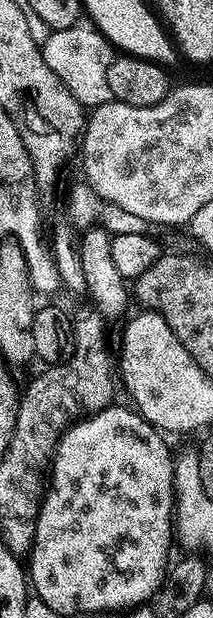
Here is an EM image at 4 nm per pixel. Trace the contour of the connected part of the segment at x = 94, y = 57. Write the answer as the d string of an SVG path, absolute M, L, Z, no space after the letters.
M78 25L50 31L47 41L40 44L43 61L47 61L47 69L63 81L63 85L79 101L81 106L92 109L110 102L113 99L110 86L107 85L107 69L111 69L111 61L115 58L115 47L93 25Z

